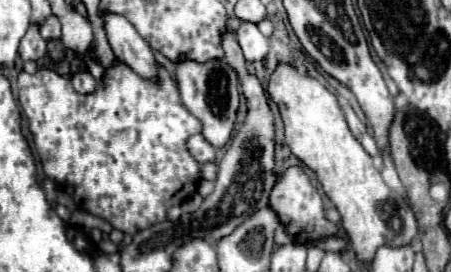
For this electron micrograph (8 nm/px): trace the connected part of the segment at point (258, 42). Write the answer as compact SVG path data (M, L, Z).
M241 23L237 31L237 41L243 51L245 61L263 61L269 51L269 41L261 35L255 23Z

